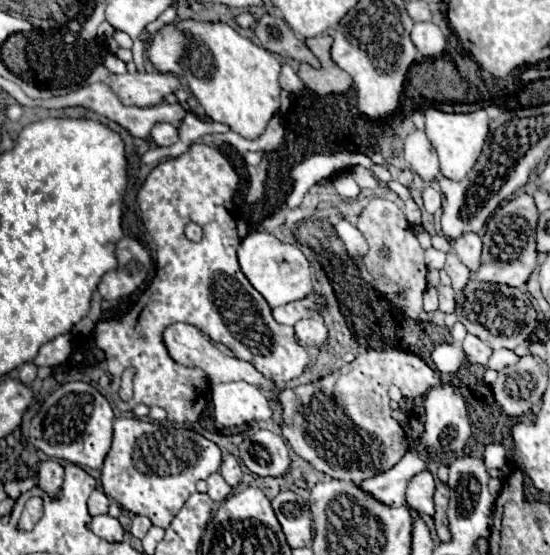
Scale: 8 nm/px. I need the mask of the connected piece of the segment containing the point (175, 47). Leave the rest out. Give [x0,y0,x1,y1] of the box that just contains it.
[142,20,280,140]

